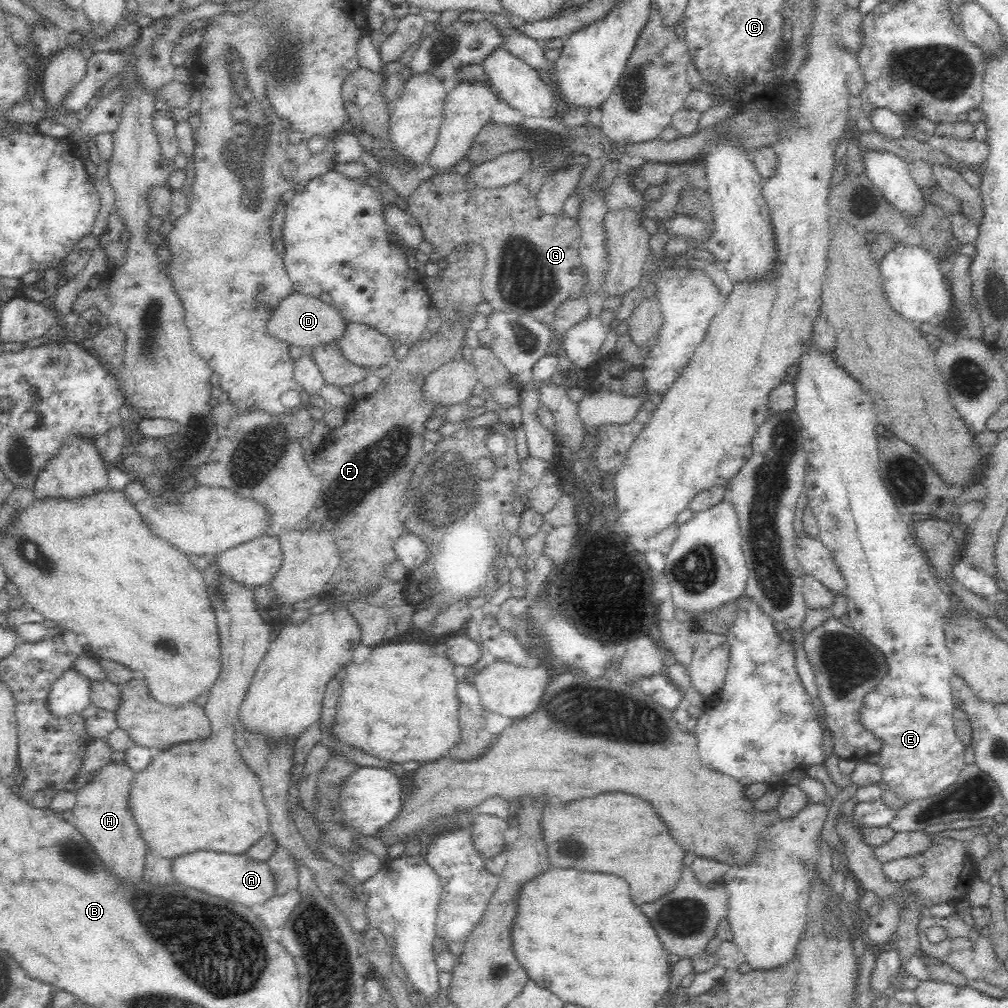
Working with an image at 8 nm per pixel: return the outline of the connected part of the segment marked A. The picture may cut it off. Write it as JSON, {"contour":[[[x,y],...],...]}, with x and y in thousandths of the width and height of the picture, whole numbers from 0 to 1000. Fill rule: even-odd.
{"contour":[[[270,826],[263,827],[252,840],[242,847],[228,847],[196,843],[172,852],[172,873],[222,893],[232,893],[245,900],[255,900],[274,888],[274,870],[265,857],[266,851],[276,843],[276,834]]]}

